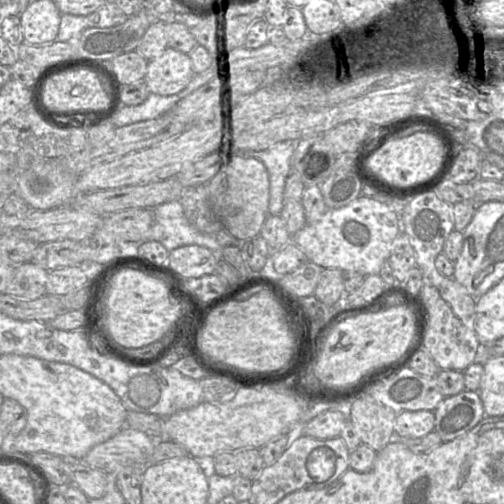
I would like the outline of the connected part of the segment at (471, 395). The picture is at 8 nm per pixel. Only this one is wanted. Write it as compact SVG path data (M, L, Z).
M467 389L445 397L433 412L434 431L443 442L464 435L485 417L479 392Z

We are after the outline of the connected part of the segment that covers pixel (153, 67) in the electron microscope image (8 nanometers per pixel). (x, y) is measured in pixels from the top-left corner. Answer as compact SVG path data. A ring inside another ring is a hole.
M168 47L147 60L144 83L150 94L168 96L182 91L194 74L189 56Z

